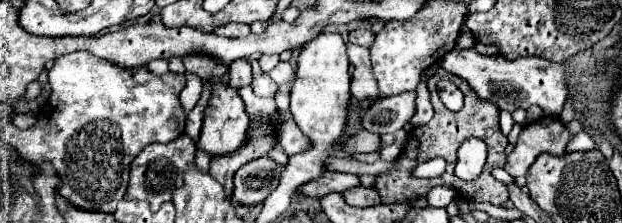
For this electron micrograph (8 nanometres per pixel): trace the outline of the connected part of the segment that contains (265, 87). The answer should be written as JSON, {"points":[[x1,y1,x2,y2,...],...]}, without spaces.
{"points":[[267,73,253,75,251,87,253,87,255,95,259,95,259,97,275,97,277,95,277,85,271,81,271,77]]}

